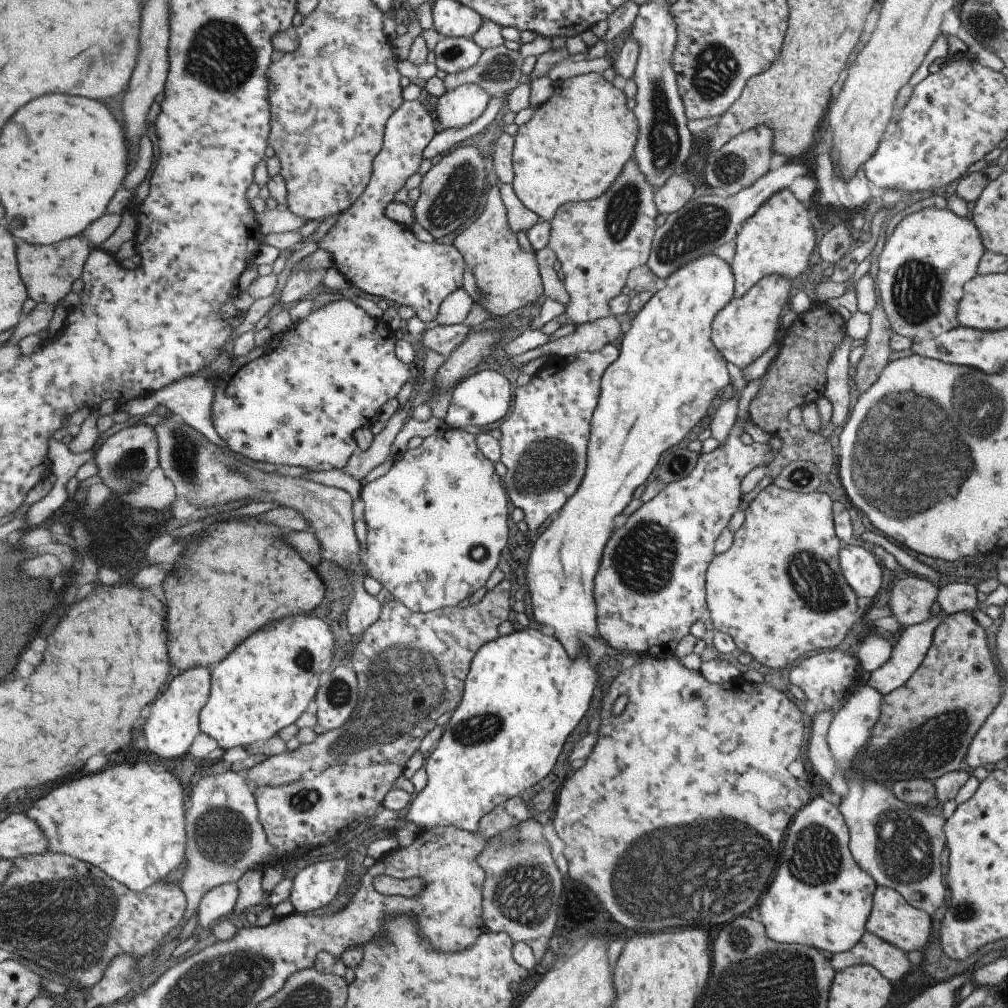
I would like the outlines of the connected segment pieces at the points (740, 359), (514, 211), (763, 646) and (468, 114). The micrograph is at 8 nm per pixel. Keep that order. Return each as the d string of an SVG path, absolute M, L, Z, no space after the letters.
M767 276L759 280L753 288L749 288L749 292L745 292L739 298L733 298L715 314L711 322L711 342L727 362L743 370L773 344L775 332L779 330L783 318L781 308L789 298L791 284L793 282L789 282L783 276Z
M501 184L503 192L503 202L507 204L507 216L511 222L511 230L517 232L529 232L533 226L537 226L543 218L539 218L535 212L531 212L517 196L513 184Z
M769 484L747 506L745 522L733 534L733 544L723 554L715 556L711 560L711 564L707 566L707 572L705 572L705 598L707 598L707 610L709 610L709 618L713 622L713 630L731 636L731 640L737 646L737 652L751 654L759 664L765 664L767 668L789 668L791 662L795 662L797 658L801 658L801 656L805 656L805 654L809 654L813 650L835 648L845 638L845 634L853 626L853 622L857 622L857 616L855 616L857 596L851 590L851 586L843 580L843 574L839 570L839 550L841 550L839 548L839 538L835 536L835 524L833 524L833 502L829 500L827 494L823 494L823 492L797 494L797 492L789 492L785 488L779 488L775 484Z
M475 82L449 90L437 102L437 118L441 128L461 128L475 122L487 108L491 96Z

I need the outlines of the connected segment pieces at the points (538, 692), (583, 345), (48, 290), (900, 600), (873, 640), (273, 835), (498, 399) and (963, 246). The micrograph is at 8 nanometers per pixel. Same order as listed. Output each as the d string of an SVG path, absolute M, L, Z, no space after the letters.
M533 626L525 630L517 628L513 634L485 644L479 656L475 656L463 704L453 712L435 752L427 758L425 772L429 780L425 790L409 802L407 820L419 824L423 830L461 828L477 832L483 816L489 816L489 812L499 808L499 804L513 800L517 794L535 786L553 772L557 762L555 758L565 738L589 708L595 680L597 670L589 664L587 650L581 656L571 658L555 636L543 634Z
M625 312L625 314L619 314L615 318L613 316L605 316L601 320L593 320L589 324L581 324L567 338L559 338L555 342L547 342L545 346L533 348L533 350L523 352L523 354L517 354L517 356L511 358L511 362L525 366L527 362L537 360L541 356L569 358L571 354L577 354L577 352L597 352L605 344L613 344L617 340L619 332L621 332L621 326L627 328L631 318L633 318L633 314Z
M83 236L71 238L55 246L37 246L29 242L19 244L19 266L23 280L27 282L27 292L35 304L59 304L71 290L73 284L83 278L87 260L91 258L93 246Z
M905 576L893 582L889 596L891 616L905 628L923 624L931 616L931 606L937 600L939 588L919 576Z
M865 632L855 656L861 664L861 670L871 674L891 658L891 652L893 652L893 648L887 640L879 638L879 634L875 634L875 632Z
M379 764L379 766L333 766L323 774L305 776L299 782L281 788L259 788L255 790L259 802L259 816L263 828L267 830L267 838L273 846L277 846L279 862L283 864L283 854L289 854L299 848L309 846L325 846L323 828L355 828L377 814L379 804L383 806L383 798L395 786L395 780L403 774L399 764Z
M485 370L479 374L473 374L465 378L461 384L457 384L453 392L453 400L447 412L447 428L461 430L467 426L489 426L499 420L503 420L509 410L511 410L511 400L513 400L513 388L507 376L495 372L495 370Z
M925 208L907 214L885 240L877 274L877 298L885 310L893 334L909 338L939 338L959 328L957 304L963 296L963 284L977 276L983 246L975 222L955 216L947 208Z

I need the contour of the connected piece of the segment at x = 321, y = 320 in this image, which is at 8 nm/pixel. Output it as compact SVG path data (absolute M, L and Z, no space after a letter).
M345 294L343 300L319 308L285 334L273 338L269 346L235 358L231 370L215 378L217 400L213 422L227 446L261 464L299 466L309 472L345 470L359 452L353 438L357 428L371 428L379 420L381 408L411 378L411 366L397 356L397 338L381 336L379 324L377 318L371 318Z

